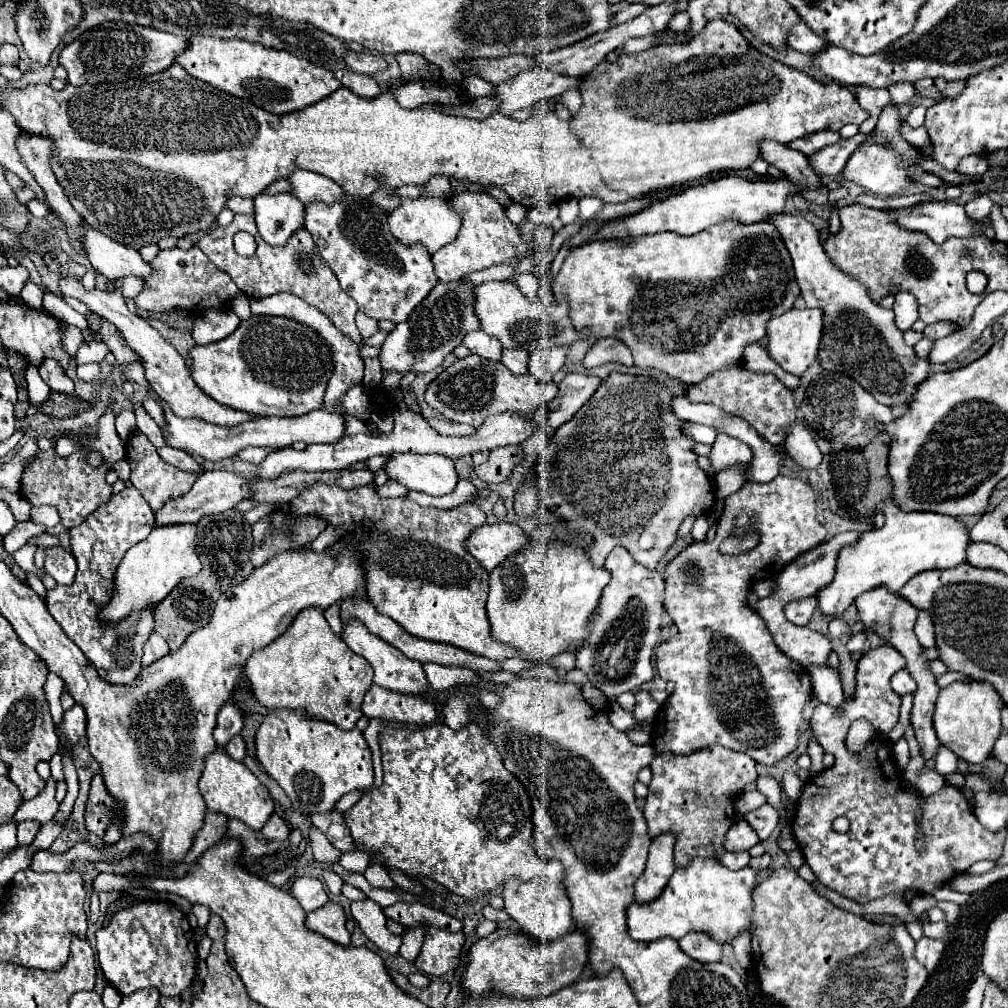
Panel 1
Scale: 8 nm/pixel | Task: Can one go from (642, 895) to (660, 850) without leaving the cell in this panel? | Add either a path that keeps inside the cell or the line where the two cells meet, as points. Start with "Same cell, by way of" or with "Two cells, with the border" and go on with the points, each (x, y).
Same cell, by way of (645, 893), (650, 878)

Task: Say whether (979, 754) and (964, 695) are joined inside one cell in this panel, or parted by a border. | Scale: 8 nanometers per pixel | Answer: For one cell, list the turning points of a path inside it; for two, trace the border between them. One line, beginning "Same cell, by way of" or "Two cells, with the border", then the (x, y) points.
Same cell, by way of (964, 726)

